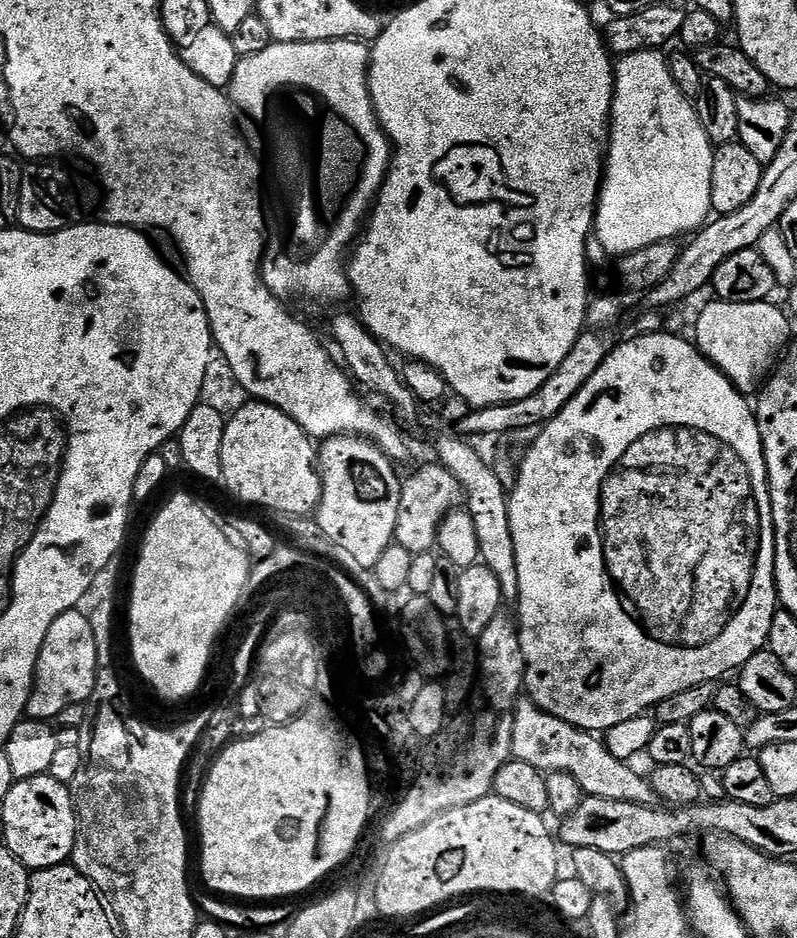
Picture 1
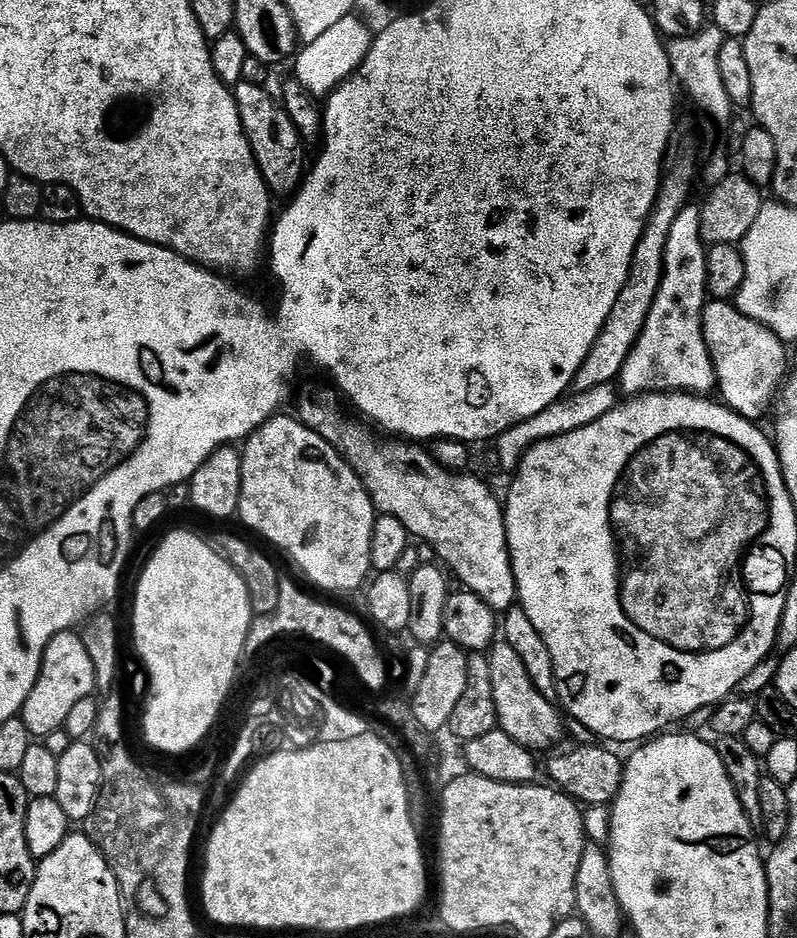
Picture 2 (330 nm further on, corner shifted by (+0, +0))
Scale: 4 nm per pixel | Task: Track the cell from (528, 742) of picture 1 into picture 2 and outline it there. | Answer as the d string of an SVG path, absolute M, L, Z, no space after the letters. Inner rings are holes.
M496 642L487 649L486 655L490 662L490 682L494 682L494 706L499 731L510 734L518 743L533 750L544 740L544 732L548 732L556 724L557 709L530 682L526 674L526 666L522 666L522 658L510 646Z

